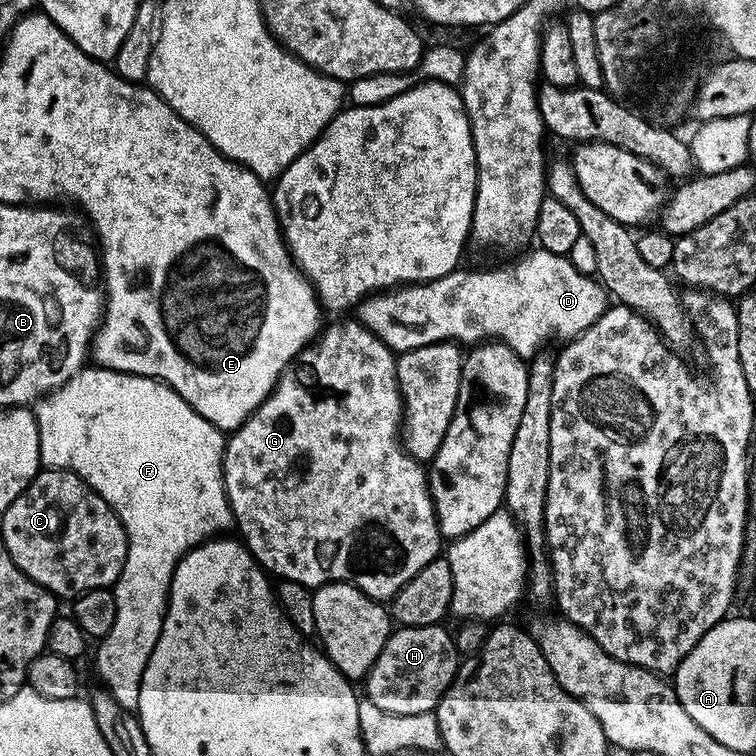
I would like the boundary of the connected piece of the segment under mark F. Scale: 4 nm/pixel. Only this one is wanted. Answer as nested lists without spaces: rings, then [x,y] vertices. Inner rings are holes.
[[[99,366],[81,368],[62,387],[35,401],[34,411],[40,431],[41,465],[78,474],[116,511],[128,535],[126,562],[114,585],[118,618],[114,630],[99,641],[96,672],[115,700],[135,710],[146,662],[150,662],[158,634],[162,634],[168,591],[178,562],[192,548],[227,533],[224,531],[234,524],[224,489],[225,433],[206,422],[169,384]]]

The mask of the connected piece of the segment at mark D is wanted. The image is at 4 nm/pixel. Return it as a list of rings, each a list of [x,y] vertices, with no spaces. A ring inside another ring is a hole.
[[[543,250],[529,251],[517,264],[496,268],[490,272],[463,272],[457,270],[424,284],[406,284],[379,294],[365,296],[358,305],[358,319],[369,328],[393,353],[418,350],[418,346],[455,342],[461,346],[475,346],[495,338],[526,362],[531,361],[552,339],[567,342],[576,339],[598,322],[610,306],[610,293],[599,279],[574,270],[567,256],[550,254]]]

